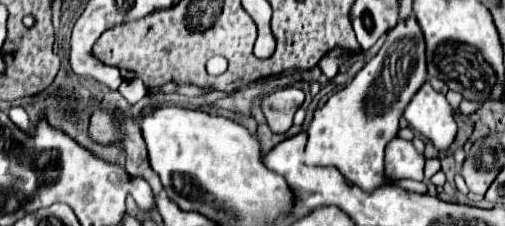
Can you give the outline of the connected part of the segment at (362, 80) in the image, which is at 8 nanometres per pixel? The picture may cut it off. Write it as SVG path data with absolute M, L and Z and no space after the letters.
M409 17L391 27L379 53L367 61L343 89L333 93L323 107L315 109L307 129L305 163L333 165L347 181L369 191L379 189L381 185L397 185L407 191L425 193L425 183L409 179L393 183L385 177L385 145L397 137L399 119L425 81L425 37L417 25L417 19Z

